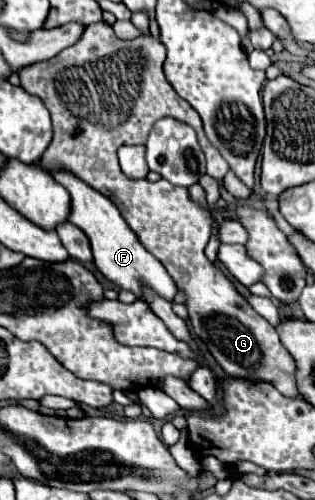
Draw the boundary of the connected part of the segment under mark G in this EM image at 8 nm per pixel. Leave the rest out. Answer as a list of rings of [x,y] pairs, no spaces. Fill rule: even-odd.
[[[99,21],[93,23],[85,29],[83,37],[79,39],[79,43],[75,43],[73,47],[67,47],[65,51],[61,51],[57,57],[43,61],[43,63],[35,63],[29,67],[23,67],[19,71],[21,77],[21,87],[29,93],[29,95],[37,95],[45,107],[51,113],[51,121],[53,121],[53,141],[47,147],[43,159],[41,159],[41,167],[45,171],[53,171],[55,167],[65,167],[67,171],[71,171],[73,175],[77,175],[79,179],[83,179],[87,185],[91,185],[93,189],[97,189],[99,193],[103,193],[105,197],[109,197],[121,211],[123,219],[127,221],[127,225],[131,227],[131,231],[139,237],[139,241],[143,243],[143,247],[157,257],[163,267],[167,269],[167,273],[171,275],[171,279],[175,281],[177,289],[185,293],[185,307],[189,311],[189,321],[193,327],[193,333],[207,345],[209,353],[215,357],[215,361],[223,367],[223,371],[227,375],[233,377],[243,377],[243,379],[251,379],[255,377],[257,381],[265,381],[271,383],[277,391],[281,391],[285,397],[299,397],[297,395],[297,387],[295,387],[295,361],[291,359],[291,355],[285,351],[285,347],[279,341],[279,335],[275,331],[273,325],[269,325],[259,313],[253,311],[253,307],[235,291],[235,287],[231,285],[231,281],[213,265],[209,263],[209,259],[205,257],[205,245],[209,243],[209,217],[211,213],[197,201],[191,199],[191,195],[187,193],[185,187],[175,187],[165,179],[159,179],[155,183],[151,183],[149,179],[129,179],[123,175],[119,163],[117,163],[117,151],[121,145],[129,145],[129,143],[143,143],[153,127],[155,121],[159,121],[161,117],[173,117],[177,121],[183,121],[187,125],[191,125],[197,131],[197,139],[199,145],[207,157],[207,173],[211,177],[215,177],[217,181],[223,179],[225,171],[229,169],[229,165],[225,163],[225,159],[221,157],[221,153],[207,141],[205,131],[203,131],[203,123],[199,113],[185,101],[181,99],[175,89],[171,87],[171,83],[165,79],[163,75],[163,61],[165,61],[165,45],[153,37],[153,35],[141,35],[137,39],[131,41],[123,41],[117,39],[111,25]],[[119,57],[125,65],[125,77],[129,83],[127,85],[127,111],[123,111],[123,123],[115,125],[115,127],[105,127],[101,123],[89,123],[81,117],[75,117],[69,113],[67,105],[61,101],[57,87],[55,87],[55,77],[57,77],[57,69],[59,69],[59,59],[113,59]]]

